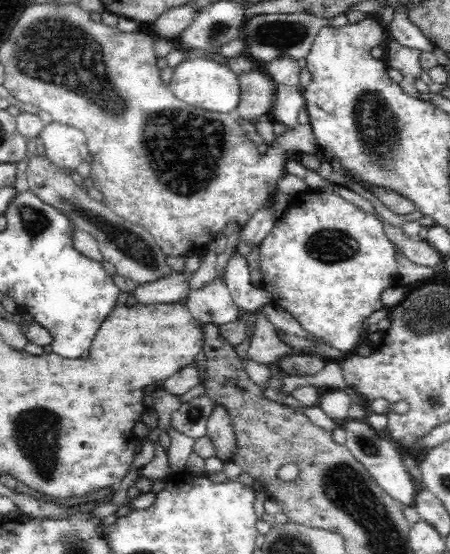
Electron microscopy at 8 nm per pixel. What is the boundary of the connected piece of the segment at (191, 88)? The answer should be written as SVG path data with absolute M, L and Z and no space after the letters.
M188 57L173 68L173 75L167 85L177 99L204 110L217 113L232 113L240 100L238 75L227 65L208 58Z

